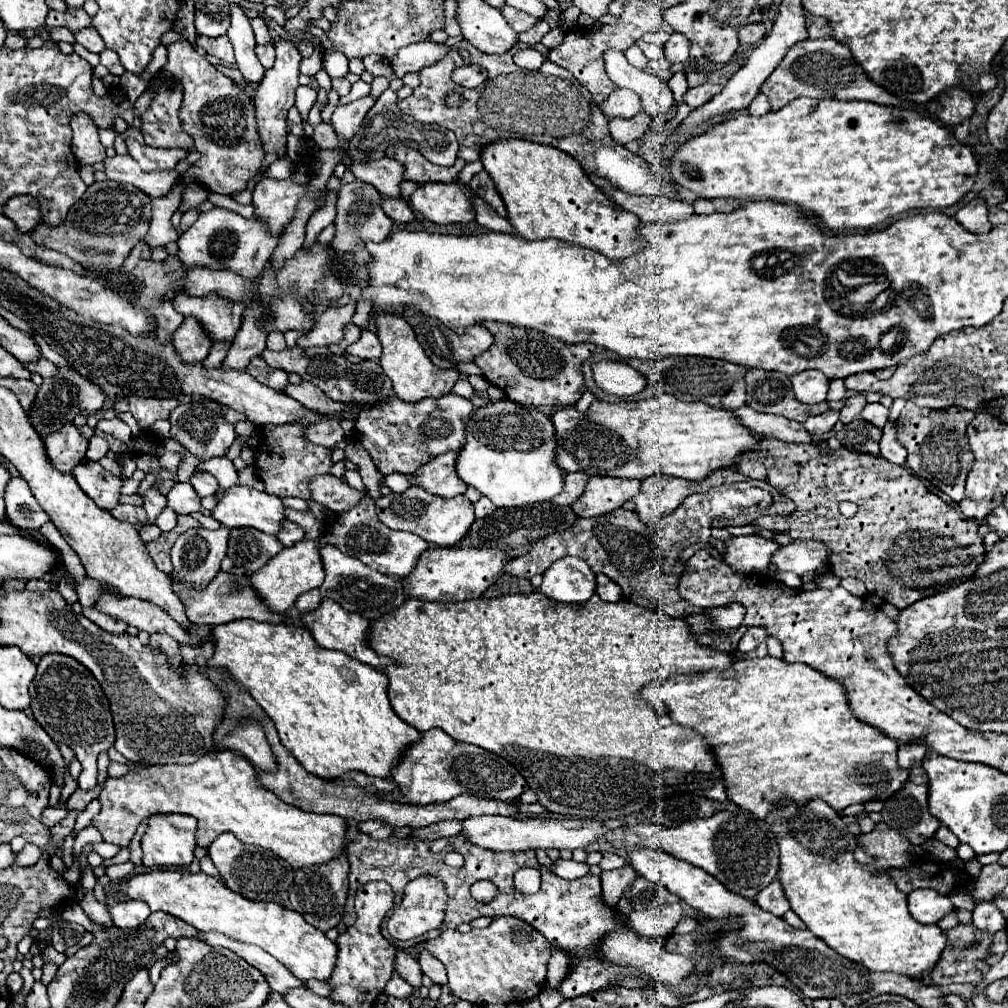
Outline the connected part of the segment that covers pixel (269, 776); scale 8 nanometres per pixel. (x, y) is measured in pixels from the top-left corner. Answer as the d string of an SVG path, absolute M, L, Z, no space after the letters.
M264 715L258 721L266 733L266 739L272 747L274 759L276 759L276 771L260 771L256 769L256 779L262 783L262 787L274 791L280 799L284 799L290 805L296 805L300 809L306 811L316 811L316 813L332 813L332 815L340 815L344 819L356 819L356 821L368 821L368 819L382 819L394 827L426 827L444 819L468 819L474 815L506 815L506 817L514 817L518 813L516 803L504 803L504 801L494 801L494 799L478 799L472 795L458 795L446 803L430 803L430 805L410 805L410 803L394 803L394 801L386 801L380 799L376 793L372 792L371 787L377 788L375 791L379 793L391 792L398 785L390 779L381 779L366 775L362 772L352 771L346 773L344 777L338 779L322 779L316 777L312 773L308 773L280 743L278 735L276 735L276 727L274 723Z

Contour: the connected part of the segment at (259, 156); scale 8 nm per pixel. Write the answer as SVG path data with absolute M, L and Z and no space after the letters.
M178 41L168 45L168 63L160 71L166 75L158 81L172 81L180 85L184 91L184 101L178 111L182 129L194 139L194 147L200 153L200 159L188 167L186 173L180 175L178 183L164 197L152 199L152 219L148 235L144 237L152 247L166 245L178 239L178 231L172 225L172 213L180 207L184 189L190 183L202 183L212 193L232 195L236 191L246 189L246 183L260 171L266 151L262 149L262 141L258 135L258 127L254 121L254 101L248 97L230 77L212 67L206 57L198 55L196 49L188 41Z

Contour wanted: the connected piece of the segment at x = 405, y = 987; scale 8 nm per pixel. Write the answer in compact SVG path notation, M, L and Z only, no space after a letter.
M394 971L392 977L390 977L390 981L388 981L388 985L386 985L386 989L384 989L384 993L390 995L390 997L404 997L404 999L408 999L414 993L414 989L412 989L412 985L406 979L402 979Z

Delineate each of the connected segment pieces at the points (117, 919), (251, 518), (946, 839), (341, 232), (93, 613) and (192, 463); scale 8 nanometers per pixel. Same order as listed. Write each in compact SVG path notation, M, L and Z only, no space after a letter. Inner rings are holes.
M124 901L124 903L116 903L114 907L108 909L112 923L120 929L132 929L142 925L148 917L150 917L150 907L142 901Z
M234 485L218 497L212 515L224 527L254 527L276 537L286 521L284 511L286 507L278 495Z
M940 827L936 833L934 833L934 839L936 841L942 841L944 845L948 847L958 847L958 839L952 835L952 831L948 827Z
M332 175L328 179L328 189L336 191L336 195L338 195L338 201L336 201L338 215L334 219L336 237L332 239L332 245L334 245L334 251L352 251L356 255L360 277L366 279L364 263L368 259L368 253L366 253L366 249L362 245L364 245L364 241L384 241L388 237L394 221L382 209L382 195L380 195L380 191L376 187L370 187L370 185L360 187L360 181L348 183L348 187L350 189L346 189L346 183L342 183L342 179L338 179L336 175ZM354 187L358 187L358 189L354 189Z
M94 607L82 609L82 613L84 613L86 617L90 617L100 629L104 629L104 631L108 631L108 633L124 633L126 627L128 627L128 625L122 623L122 621L116 621L116 619L104 615L104 613L98 613Z
M184 453L184 459L180 461L178 465L178 481L188 481L190 475L194 475L194 467L198 465L200 461L196 457L192 457L190 453Z

